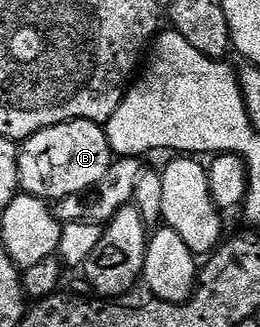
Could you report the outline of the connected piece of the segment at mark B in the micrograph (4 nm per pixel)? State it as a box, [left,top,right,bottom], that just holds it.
[18,121,112,203]

